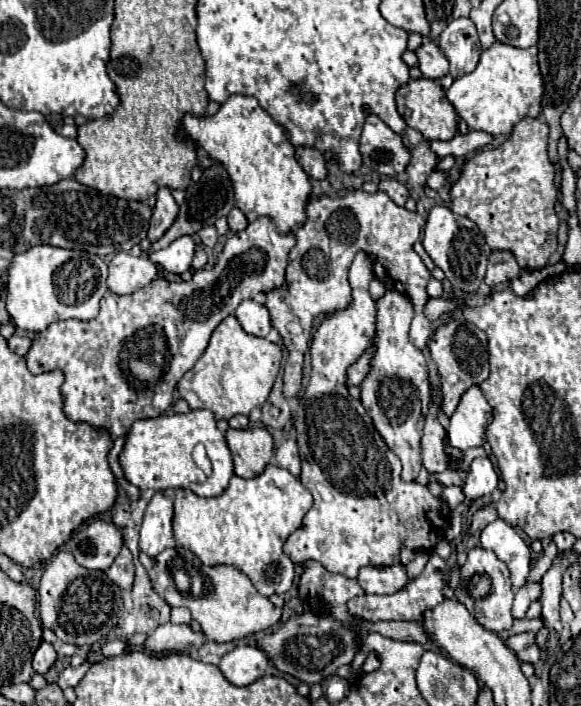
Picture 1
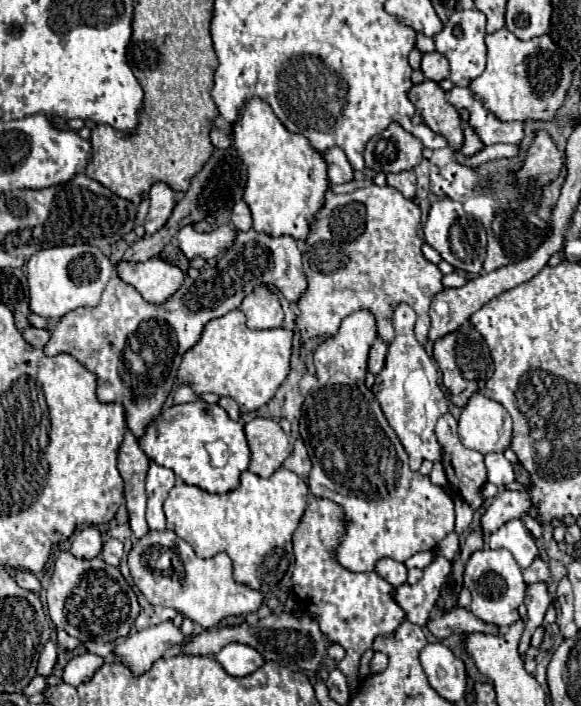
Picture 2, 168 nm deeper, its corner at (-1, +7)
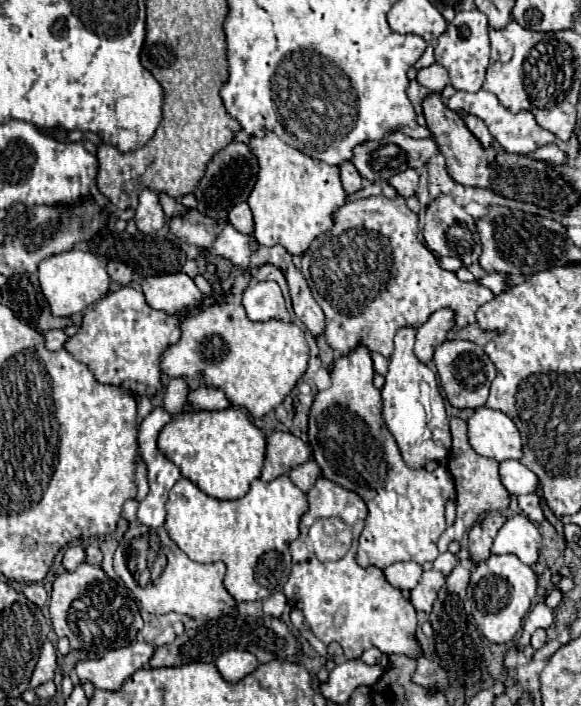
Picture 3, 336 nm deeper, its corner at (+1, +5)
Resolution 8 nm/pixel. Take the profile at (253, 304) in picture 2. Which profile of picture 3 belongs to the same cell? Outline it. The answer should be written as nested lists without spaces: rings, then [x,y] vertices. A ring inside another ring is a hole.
[[[264,281],[264,283],[250,285],[244,291],[242,305],[250,321],[270,321],[270,319],[288,321],[290,319],[282,291],[276,281]]]

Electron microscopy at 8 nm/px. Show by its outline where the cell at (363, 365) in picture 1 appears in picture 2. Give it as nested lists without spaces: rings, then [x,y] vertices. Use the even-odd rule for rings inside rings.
[[[376,339],[372,349],[370,349],[370,359],[368,359],[368,371],[370,373],[376,375],[382,371],[384,361],[386,361],[386,353],[388,353],[388,347],[380,339]]]

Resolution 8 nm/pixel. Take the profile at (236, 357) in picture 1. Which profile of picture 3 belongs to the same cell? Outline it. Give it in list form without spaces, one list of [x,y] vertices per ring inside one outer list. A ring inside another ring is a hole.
[[[228,301],[222,305],[208,307],[200,311],[198,315],[188,317],[182,323],[180,341],[164,351],[160,367],[168,377],[186,379],[190,389],[216,387],[226,393],[228,401],[234,407],[246,409],[252,417],[264,417],[276,405],[282,403],[282,399],[290,393],[290,389],[296,385],[296,381],[306,371],[306,365],[308,365],[308,345],[298,325],[276,321],[276,319],[266,321],[266,323],[254,323],[246,317],[246,311],[240,303]]]

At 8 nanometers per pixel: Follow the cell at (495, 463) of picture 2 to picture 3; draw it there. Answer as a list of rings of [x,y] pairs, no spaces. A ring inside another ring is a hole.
[[[516,459],[500,463],[500,479],[502,485],[508,489],[508,493],[512,495],[534,493],[538,489],[538,477]]]

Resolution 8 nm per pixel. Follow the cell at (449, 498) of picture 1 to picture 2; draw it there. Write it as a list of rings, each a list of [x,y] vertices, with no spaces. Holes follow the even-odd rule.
[[[362,309],[360,313],[352,313],[340,325],[336,337],[326,339],[314,353],[316,377],[322,383],[322,389],[314,389],[308,393],[308,401],[304,401],[302,413],[304,423],[300,423],[300,435],[308,447],[308,455],[312,459],[312,471],[308,477],[310,493],[314,497],[332,497],[338,505],[342,505],[348,521],[348,529],[340,539],[336,549],[336,559],[350,571],[372,571],[376,563],[384,557],[394,561],[408,561],[412,555],[420,551],[434,551],[436,545],[454,531],[454,503],[446,495],[440,485],[434,485],[428,475],[418,471],[410,471],[408,455],[388,425],[382,407],[374,393],[364,385],[368,373],[368,351],[376,339],[376,321],[372,313]],[[336,373],[344,373],[350,379],[348,389],[336,389],[330,379]]]

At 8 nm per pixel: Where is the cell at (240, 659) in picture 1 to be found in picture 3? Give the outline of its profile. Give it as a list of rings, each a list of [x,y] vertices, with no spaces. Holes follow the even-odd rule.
[[[232,649],[232,651],[226,651],[222,653],[218,659],[216,659],[216,667],[220,671],[220,675],[230,681],[230,683],[236,683],[240,679],[244,679],[248,673],[252,673],[256,667],[258,667],[258,659],[248,653],[248,651],[238,651],[238,649]]]

